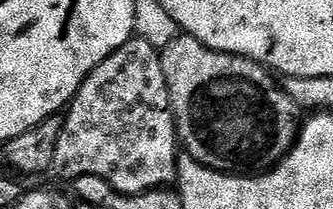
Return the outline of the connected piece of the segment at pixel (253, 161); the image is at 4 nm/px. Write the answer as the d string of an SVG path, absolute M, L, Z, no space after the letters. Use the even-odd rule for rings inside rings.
M186 34L173 38L173 42L169 42L169 46L162 48L161 59L163 61L165 82L171 95L171 109L175 115L175 130L178 143L204 168L212 168L215 172L225 172L228 174L259 174L268 166L278 164L287 155L297 135L297 120L295 124L297 109L295 103L288 98L287 93L277 83L276 77L264 65L259 64L255 60L249 60L245 56L235 56L231 52L218 52L212 48L206 48L197 38Z

